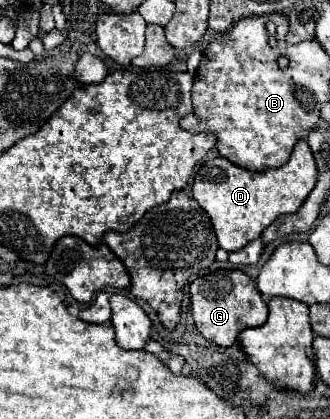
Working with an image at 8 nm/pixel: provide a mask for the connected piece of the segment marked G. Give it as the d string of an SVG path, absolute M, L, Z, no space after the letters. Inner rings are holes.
M219 269L197 277L191 283L191 313L199 333L219 347L229 347L237 335L249 327L261 327L267 321L267 303L257 293L255 281L239 269Z

